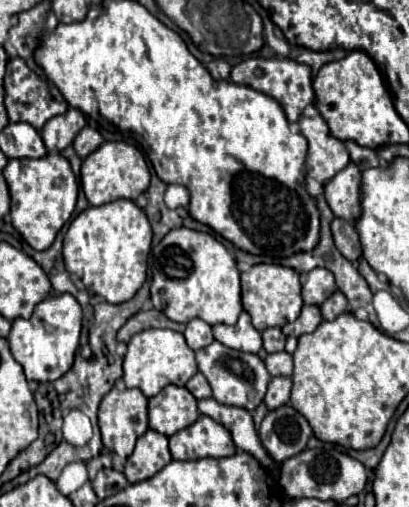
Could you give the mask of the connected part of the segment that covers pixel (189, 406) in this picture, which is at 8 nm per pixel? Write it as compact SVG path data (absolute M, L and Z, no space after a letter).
M165 387L155 397L149 399L149 427L173 435L199 419L197 399L187 387Z

